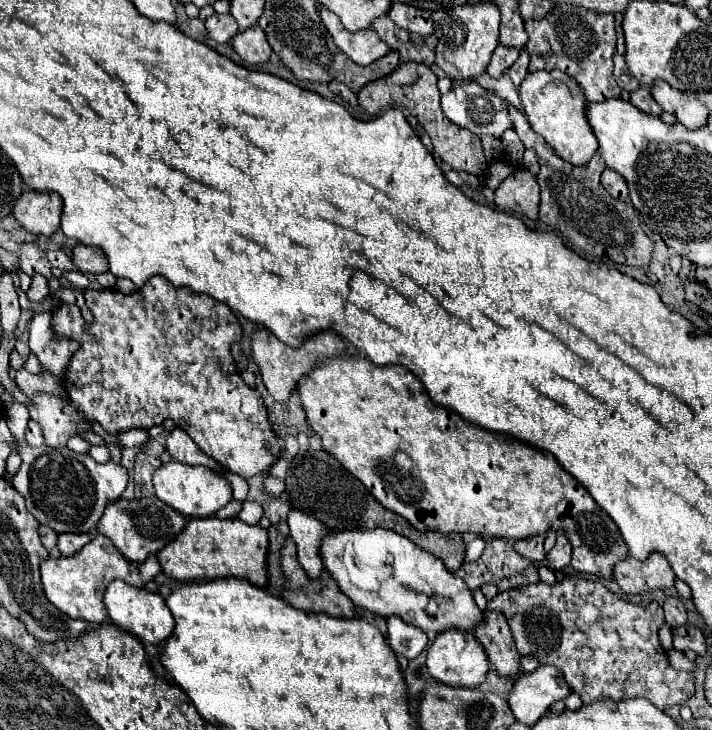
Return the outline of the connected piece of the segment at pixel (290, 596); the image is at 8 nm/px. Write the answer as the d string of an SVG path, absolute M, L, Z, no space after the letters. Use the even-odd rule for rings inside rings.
M285 539L281 551L279 551L279 557L281 557L281 571L285 575L285 591L283 591L283 599L297 607L297 609L305 609L305 611L321 611L321 613L329 613L333 617L355 617L355 605L341 593L341 589L337 587L337 583L333 581L333 577L323 569L319 579L311 579L303 567L299 565L299 559L297 559L297 545L293 543L293 539Z

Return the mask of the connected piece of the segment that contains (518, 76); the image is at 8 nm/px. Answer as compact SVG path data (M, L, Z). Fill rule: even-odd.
M521 49L519 59L517 59L517 61L513 63L513 67L509 69L509 77L513 79L515 87L519 87L519 85L521 85L521 81L525 79L525 75L529 73L529 71L527 71L527 67L529 67L529 53L527 53L525 49Z

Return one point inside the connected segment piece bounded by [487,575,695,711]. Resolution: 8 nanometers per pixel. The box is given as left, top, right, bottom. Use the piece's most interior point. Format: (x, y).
(606, 647)

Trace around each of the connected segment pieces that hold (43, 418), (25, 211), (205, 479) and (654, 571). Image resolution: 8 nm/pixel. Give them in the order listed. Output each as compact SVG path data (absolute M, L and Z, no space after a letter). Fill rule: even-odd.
M155 275L151 277L141 289L125 295L117 289L87 289L85 291L85 301L87 301L87 307L89 311L93 313L93 323L89 329L85 329L85 321L83 321L83 315L81 315L81 309L77 305L69 305L69 303L61 303L57 311L53 311L53 333L59 335L59 337L65 337L65 339L71 339L71 341L79 341L81 343L81 349L73 353L73 357L69 359L67 363L67 369L63 373L63 387L65 387L65 399L61 397L55 397L55 395L45 395L45 393L37 393L31 397L31 405L27 407L29 409L29 415L33 421L37 421L43 429L43 439L45 439L45 445L49 447L63 447L67 445L67 441L73 437L73 435L79 435L81 431L89 431L91 429L91 421L97 421L101 423L101 427L115 435L115 433L121 433L121 431L129 431L129 429L151 429L153 425L161 425L165 419L173 419L211 459L215 459L223 469L231 471L231 473L237 473L245 479L251 479L253 475L261 473L263 469L271 467L273 461L279 457L279 451L283 447L283 441L277 439L277 435L273 433L271 425L269 425L269 419L267 419L267 409L263 405L263 401L259 397L255 397L255 389L247 387L237 371L237 365L235 365L235 359L231 355L231 343L235 341L241 341L243 333L241 333L241 325L239 325L239 319L235 317L235 313L225 305L225 303L217 303L215 299L211 299L209 295L197 295L189 289L177 289L173 287L165 277L161 275Z
M23 191L13 207L15 219L33 235L53 235L59 229L61 197L57 193Z
M169 461L155 471L153 485L155 485L155 495L161 501L165 501L175 511L187 517L211 517L233 499L233 489L229 481L225 479L225 475L211 471L209 467L201 467L201 465L193 467L193 465Z
M653 553L645 563L627 557L615 567L615 581L627 595L643 595L655 589L671 589L675 573L661 553Z

